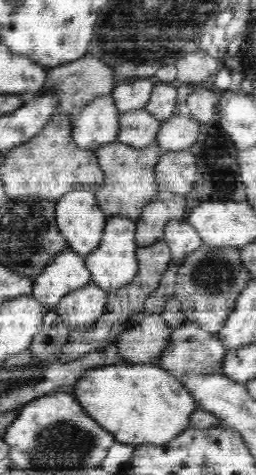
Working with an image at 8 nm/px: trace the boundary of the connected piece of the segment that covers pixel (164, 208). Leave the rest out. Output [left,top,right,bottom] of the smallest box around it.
[135,191,185,247]

